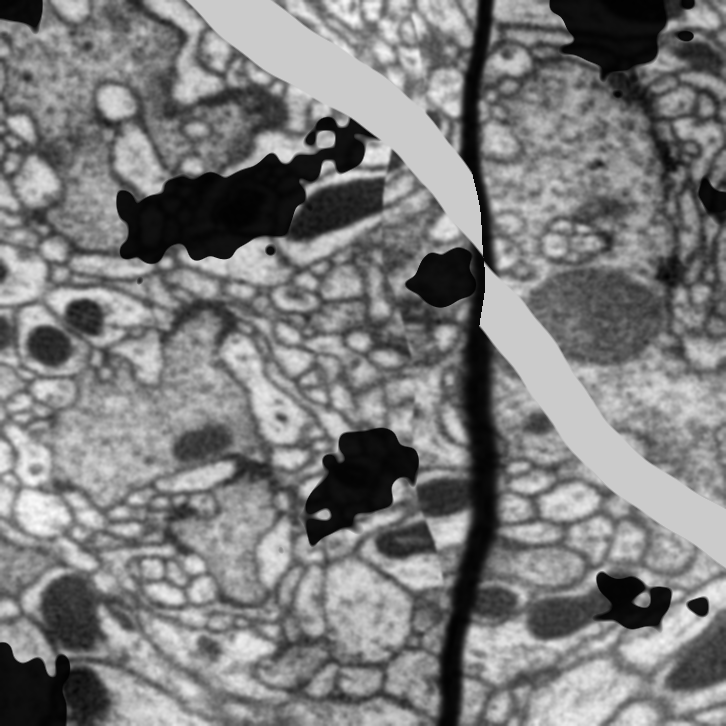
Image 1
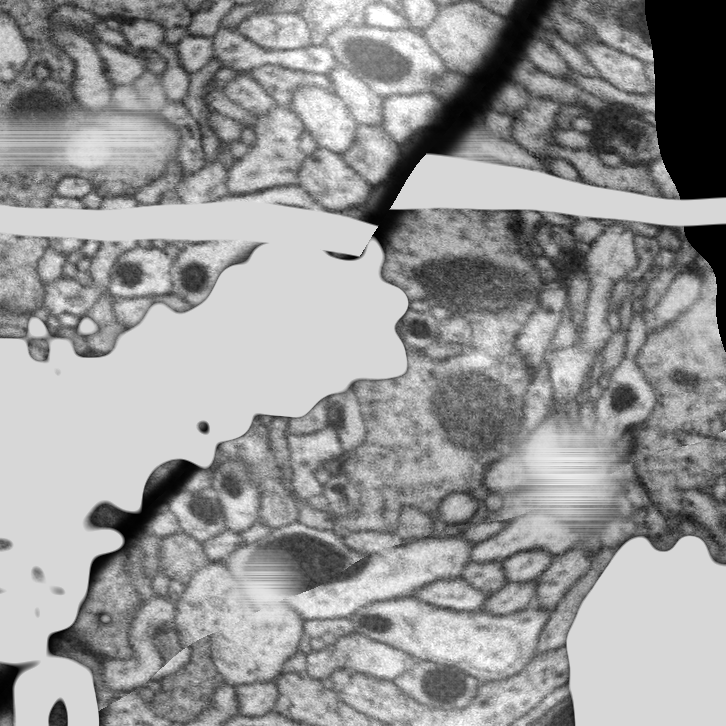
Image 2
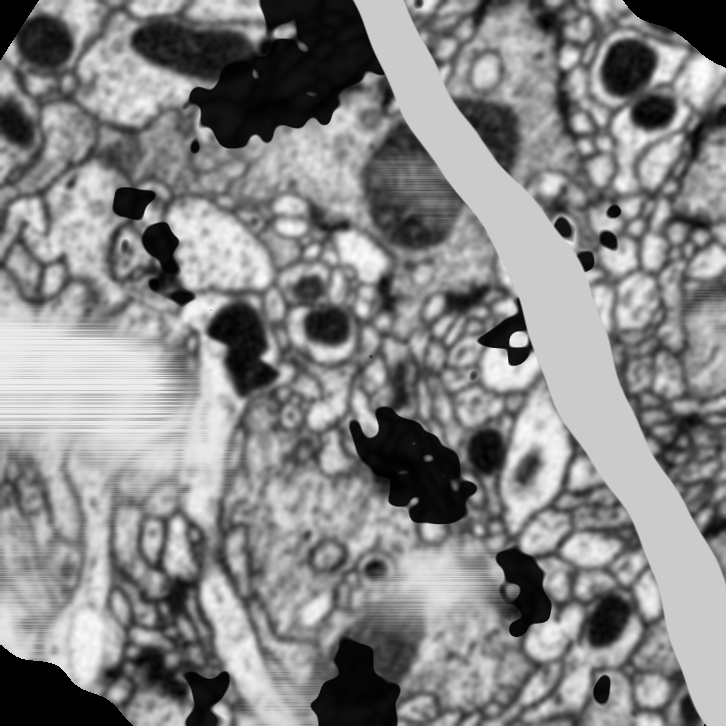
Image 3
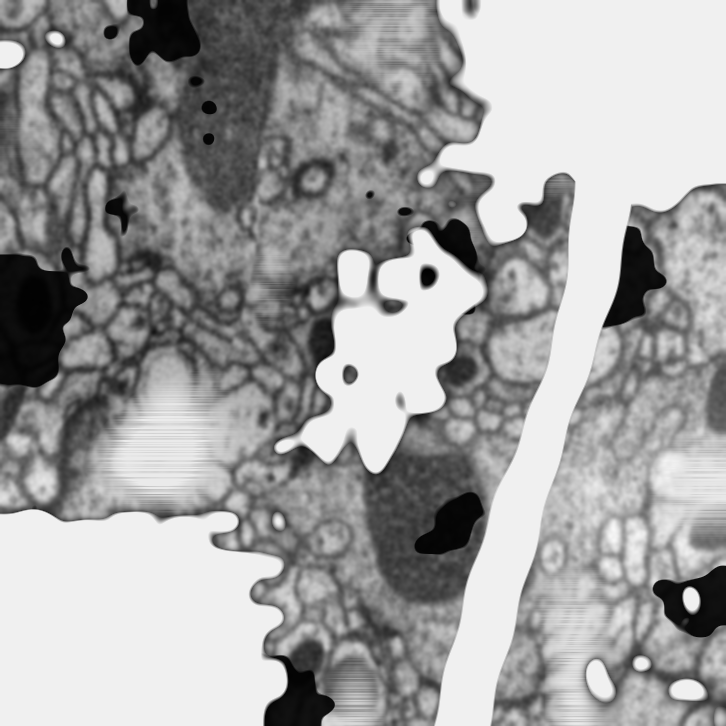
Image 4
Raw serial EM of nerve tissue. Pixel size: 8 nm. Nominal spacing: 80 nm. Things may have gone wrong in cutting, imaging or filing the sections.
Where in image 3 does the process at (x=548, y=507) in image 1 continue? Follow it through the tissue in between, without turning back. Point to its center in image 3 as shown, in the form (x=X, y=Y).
(x=151, y=544)

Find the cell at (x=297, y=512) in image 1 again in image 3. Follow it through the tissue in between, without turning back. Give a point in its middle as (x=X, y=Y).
(x=285, y=252)

